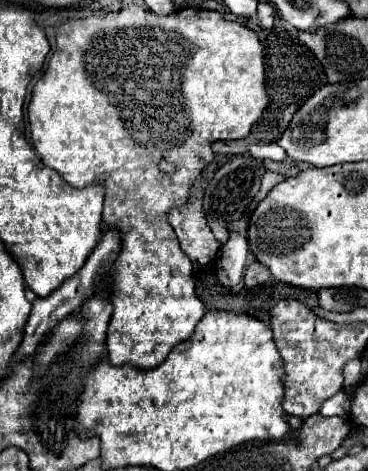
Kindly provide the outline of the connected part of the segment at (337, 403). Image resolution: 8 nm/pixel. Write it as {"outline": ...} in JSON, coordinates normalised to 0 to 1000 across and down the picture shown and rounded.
{"outline":[[[918,832],[913,841],[902,841],[870,862],[870,879],[875,883],[946,883],[946,858],[951,858],[951,845],[935,832]]]}

